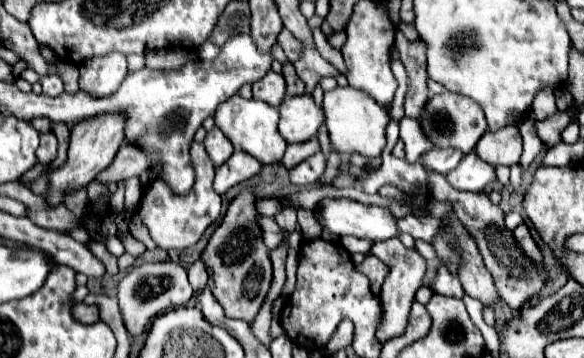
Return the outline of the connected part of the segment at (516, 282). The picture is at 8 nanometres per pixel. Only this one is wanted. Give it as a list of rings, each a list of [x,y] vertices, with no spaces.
[[[428,172],[430,178],[430,186],[432,186],[432,196],[436,200],[448,200],[454,206],[454,216],[458,216],[458,220],[462,220],[462,224],[466,224],[466,230],[470,232],[470,236],[474,236],[478,250],[484,258],[486,270],[492,274],[496,290],[500,294],[500,298],[512,308],[512,310],[520,310],[526,302],[530,302],[532,298],[536,298],[540,294],[540,290],[548,284],[548,272],[544,268],[544,264],[534,264],[528,256],[524,256],[524,252],[518,248],[512,230],[508,230],[504,226],[504,212],[500,206],[492,204],[490,198],[486,194],[474,194],[474,192],[460,192],[454,190],[446,178],[442,174],[434,174]]]

